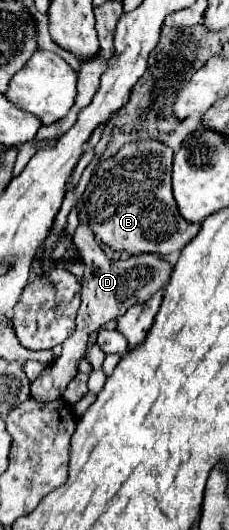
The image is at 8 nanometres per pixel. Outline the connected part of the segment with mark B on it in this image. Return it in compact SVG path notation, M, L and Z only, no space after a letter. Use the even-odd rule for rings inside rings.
M146 139L138 143L126 143L114 157L100 163L92 175L82 199L78 203L80 221L88 223L102 245L118 253L156 253L170 255L182 251L190 239L196 237L200 225L188 223L176 207L170 169L174 151L160 141ZM144 179L150 179L150 205L142 205L138 197L144 189Z

